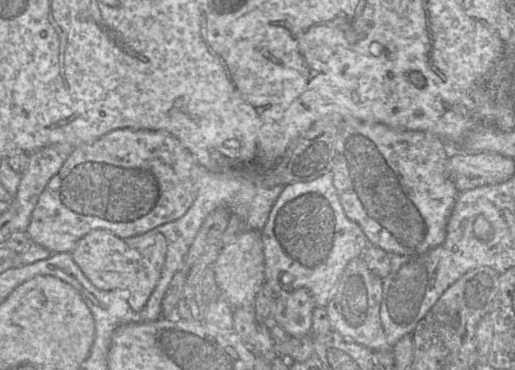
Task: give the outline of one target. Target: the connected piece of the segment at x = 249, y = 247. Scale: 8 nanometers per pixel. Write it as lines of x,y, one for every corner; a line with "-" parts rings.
245,229
229,245
222,248
212,266
219,291
232,308
251,307
265,282
265,261
260,231

